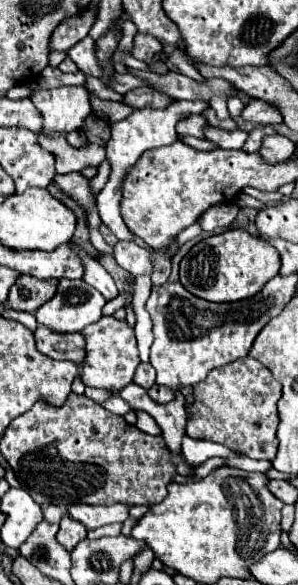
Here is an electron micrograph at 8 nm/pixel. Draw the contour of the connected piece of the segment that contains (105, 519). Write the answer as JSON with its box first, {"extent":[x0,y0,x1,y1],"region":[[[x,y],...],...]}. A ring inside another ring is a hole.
{"extent":[67,504,129,530],"region":[[[75,504],[67,508],[69,514],[87,526],[87,530],[113,524],[113,522],[125,522],[129,518],[127,504],[111,504],[111,506],[89,506],[89,504]]]}

